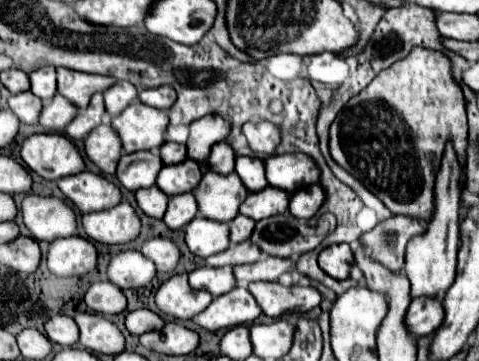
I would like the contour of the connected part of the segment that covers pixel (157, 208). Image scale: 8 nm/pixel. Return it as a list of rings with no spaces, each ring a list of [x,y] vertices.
[[[150,186],[136,192],[136,202],[144,214],[152,218],[162,218],[168,206],[168,196],[158,186]]]

